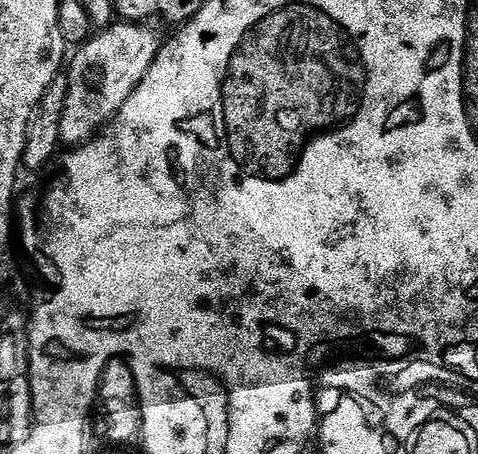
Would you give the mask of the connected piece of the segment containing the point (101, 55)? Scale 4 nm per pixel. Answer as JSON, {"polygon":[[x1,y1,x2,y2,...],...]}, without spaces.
{"polygon":[[116,22,81,45,68,64,69,94,61,115,61,143,78,147,91,140,114,119,120,106,140,84,163,45,159,32,148,22]]}

